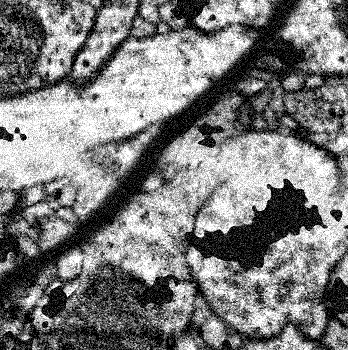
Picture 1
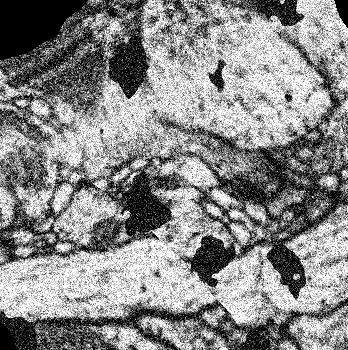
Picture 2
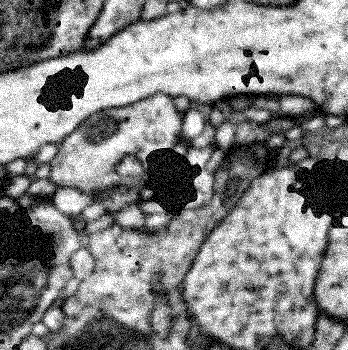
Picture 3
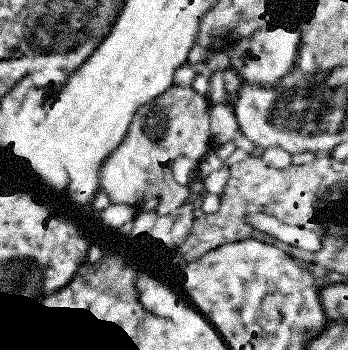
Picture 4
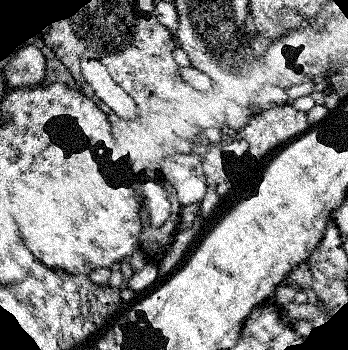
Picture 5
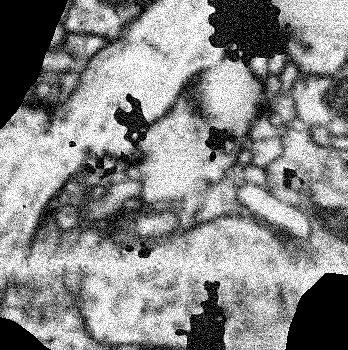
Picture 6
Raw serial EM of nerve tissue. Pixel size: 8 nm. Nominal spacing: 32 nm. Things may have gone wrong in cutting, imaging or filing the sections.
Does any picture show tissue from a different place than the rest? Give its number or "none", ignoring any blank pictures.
none

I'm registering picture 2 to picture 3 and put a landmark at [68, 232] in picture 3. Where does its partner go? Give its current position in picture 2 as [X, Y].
[51, 166]

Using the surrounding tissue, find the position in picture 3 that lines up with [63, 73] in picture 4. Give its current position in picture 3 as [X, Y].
[73, 42]

